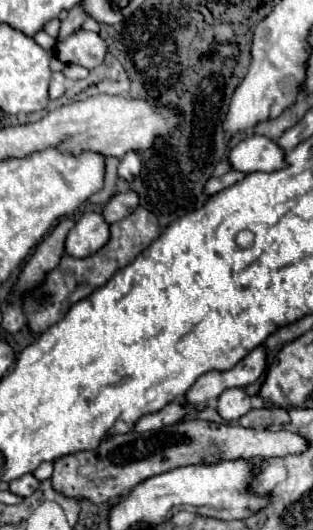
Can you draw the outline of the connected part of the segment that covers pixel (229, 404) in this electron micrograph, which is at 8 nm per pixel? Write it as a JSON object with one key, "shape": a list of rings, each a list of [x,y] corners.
{"shape":[[[229,389],[219,395],[217,411],[225,421],[237,421],[251,411],[251,397],[243,389]]]}

